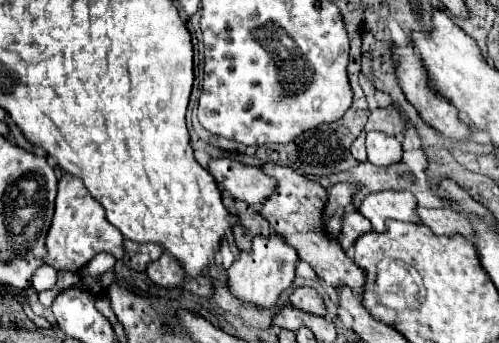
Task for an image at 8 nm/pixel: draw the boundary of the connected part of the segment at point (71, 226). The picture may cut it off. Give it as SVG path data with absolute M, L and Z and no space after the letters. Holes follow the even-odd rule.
M64 175L58 181L58 197L56 197L56 211L54 219L46 237L46 263L54 269L70 269L80 271L96 253L108 251L114 257L122 257L122 233L106 221L102 205L84 189L82 179ZM102 243L102 245L100 245Z

